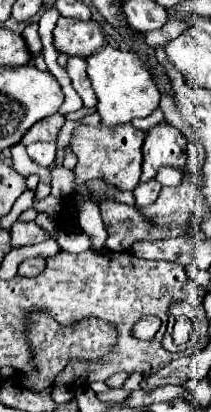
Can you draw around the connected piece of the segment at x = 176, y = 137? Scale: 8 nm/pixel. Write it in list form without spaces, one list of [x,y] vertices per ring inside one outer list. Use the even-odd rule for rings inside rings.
[[[162,120],[158,126],[146,132],[144,140],[144,164],[142,182],[156,176],[160,166],[182,168],[188,160],[188,138],[184,132],[174,128],[170,122]]]

